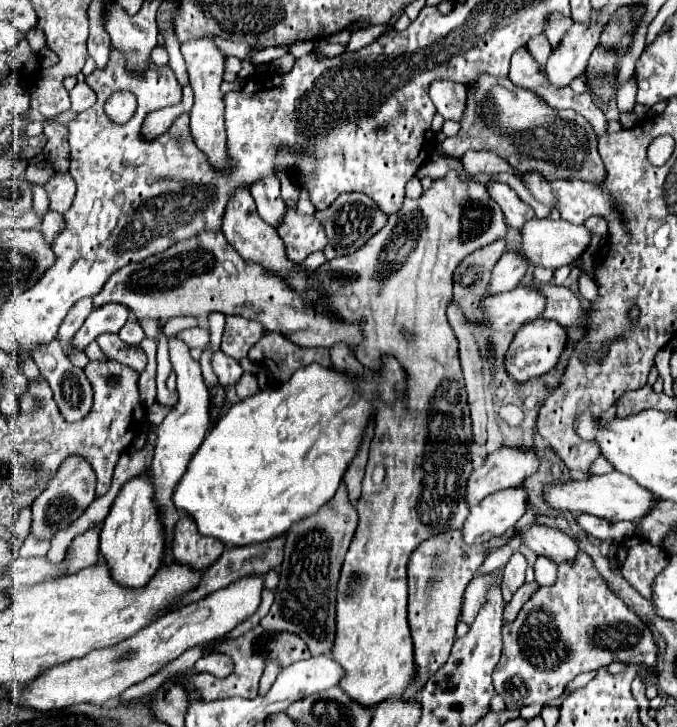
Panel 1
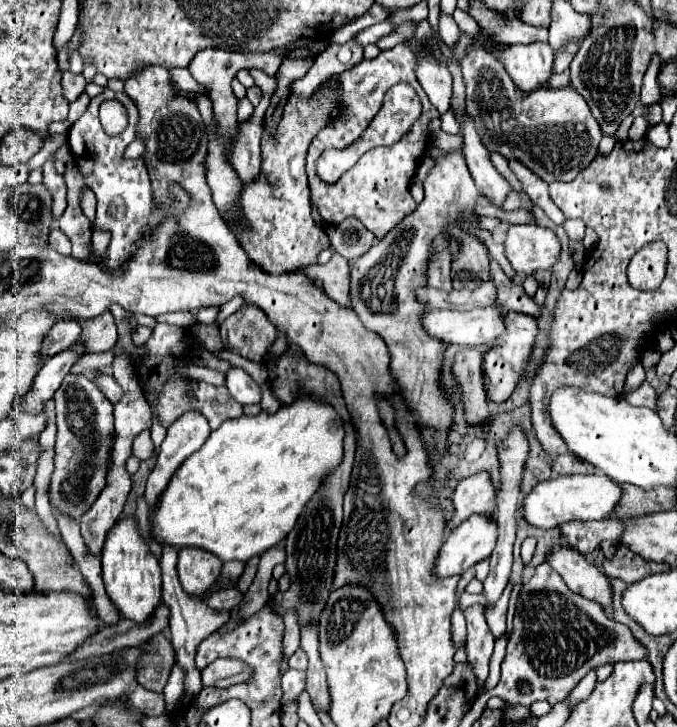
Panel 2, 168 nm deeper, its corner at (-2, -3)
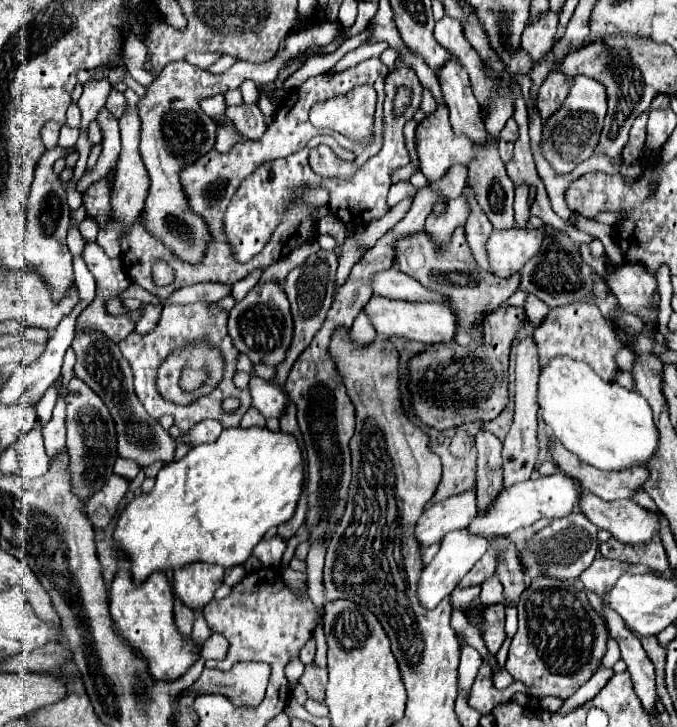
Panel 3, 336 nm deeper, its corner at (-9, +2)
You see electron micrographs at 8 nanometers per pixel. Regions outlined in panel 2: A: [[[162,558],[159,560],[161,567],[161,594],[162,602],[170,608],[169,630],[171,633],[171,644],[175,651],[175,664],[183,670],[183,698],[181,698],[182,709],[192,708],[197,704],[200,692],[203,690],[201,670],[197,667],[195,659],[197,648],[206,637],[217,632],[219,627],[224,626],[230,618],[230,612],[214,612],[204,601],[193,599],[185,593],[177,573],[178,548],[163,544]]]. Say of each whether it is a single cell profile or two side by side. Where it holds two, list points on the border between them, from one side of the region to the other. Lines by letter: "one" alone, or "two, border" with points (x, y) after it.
A: one

